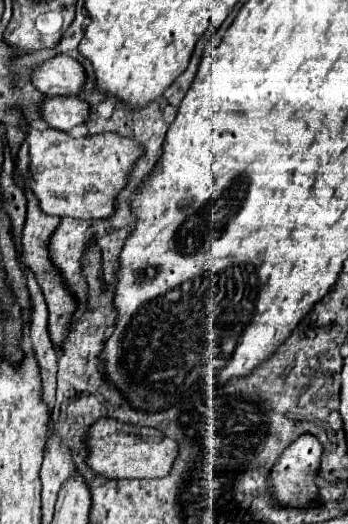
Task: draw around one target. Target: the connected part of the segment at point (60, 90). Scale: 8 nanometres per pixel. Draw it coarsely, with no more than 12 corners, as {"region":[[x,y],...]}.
{"region":[[56,55],[32,81],[50,97],[78,95],[86,73],[76,59]]}

